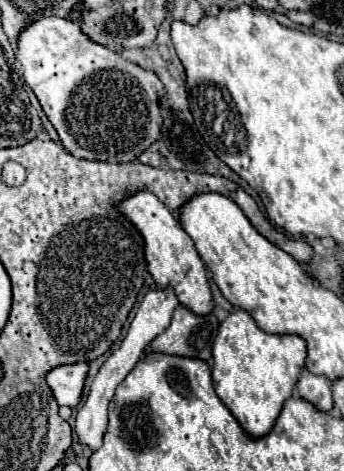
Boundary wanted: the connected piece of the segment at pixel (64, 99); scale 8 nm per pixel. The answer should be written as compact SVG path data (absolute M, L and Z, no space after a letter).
M44 17L28 25L28 29L20 33L16 59L24 67L26 85L34 91L42 111L60 137L60 145L70 155L88 161L128 163L142 155L160 137L164 121L160 99L164 93L164 85L158 75L154 71L142 69L132 61L128 65L128 59L122 57L120 51L94 43L88 35L82 33L78 23L60 17Z

